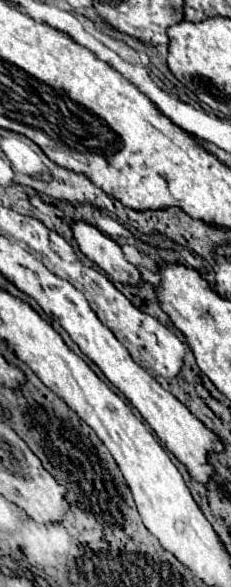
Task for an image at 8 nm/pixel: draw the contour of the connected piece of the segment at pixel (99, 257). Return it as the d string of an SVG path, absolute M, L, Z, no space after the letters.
M73 221L71 231L81 253L99 269L103 269L111 279L129 285L137 285L141 281L139 269L123 259L121 247L111 237L103 235L95 225L87 221Z

